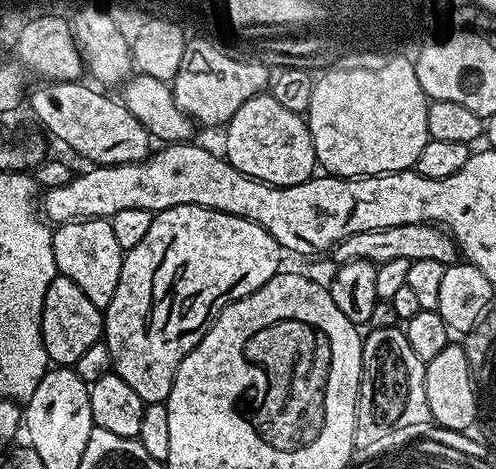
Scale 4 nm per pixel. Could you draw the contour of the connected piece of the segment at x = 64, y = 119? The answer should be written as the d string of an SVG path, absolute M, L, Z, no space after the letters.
M42 81L37 85L39 87L31 95L29 92L28 107L30 103L35 117L42 122L41 130L47 136L55 135L64 146L71 147L80 158L87 159L87 164L103 167L117 163L141 163L151 154L150 132L136 121L136 117L132 117L121 98L101 95L97 86L86 81Z

